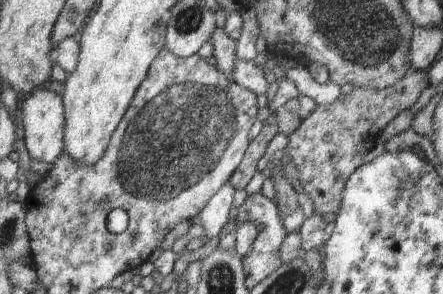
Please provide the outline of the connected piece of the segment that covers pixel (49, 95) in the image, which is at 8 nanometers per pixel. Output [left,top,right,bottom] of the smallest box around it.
[19,86,64,164]

